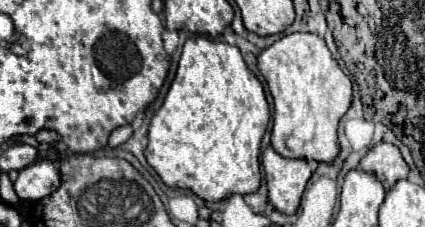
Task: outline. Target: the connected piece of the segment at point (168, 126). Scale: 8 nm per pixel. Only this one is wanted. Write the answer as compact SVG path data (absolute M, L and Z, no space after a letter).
M193 36L185 42L175 80L163 106L155 112L149 124L145 158L169 188L189 190L205 202L219 202L233 194L253 194L259 190L259 146L269 118L271 114L263 84L243 62L239 48L209 40L205 36Z

